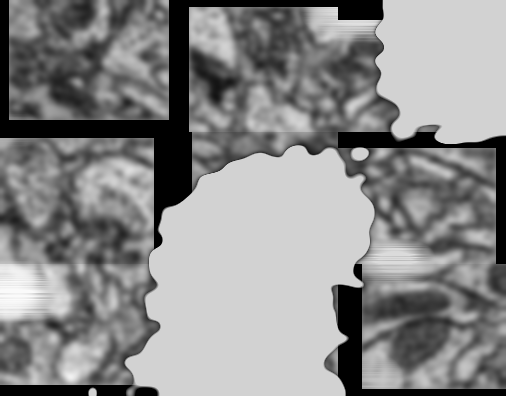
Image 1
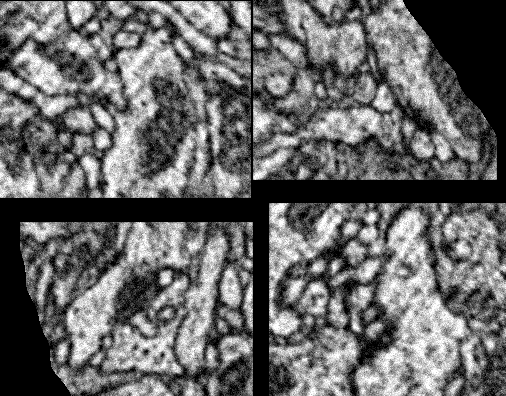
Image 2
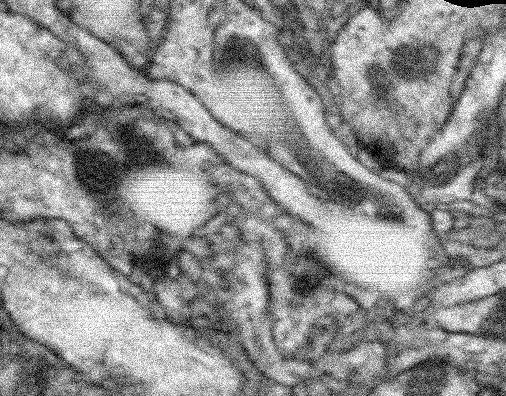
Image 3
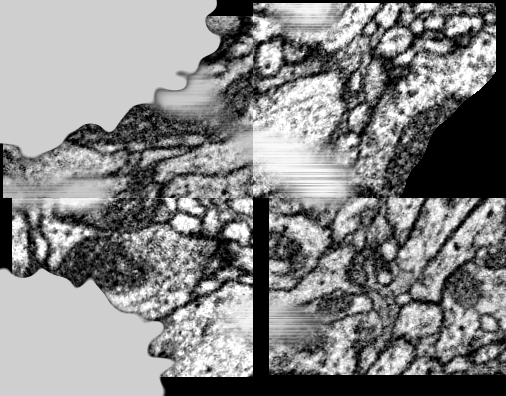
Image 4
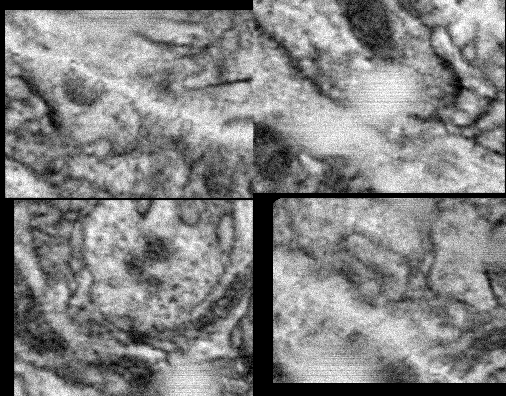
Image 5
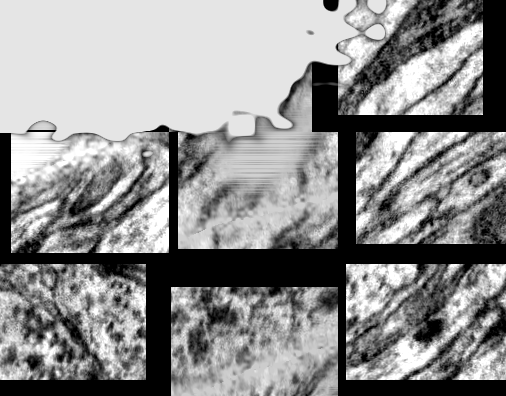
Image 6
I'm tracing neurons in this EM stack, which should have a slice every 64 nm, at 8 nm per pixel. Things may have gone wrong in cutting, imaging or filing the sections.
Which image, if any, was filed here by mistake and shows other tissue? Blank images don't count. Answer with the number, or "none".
6

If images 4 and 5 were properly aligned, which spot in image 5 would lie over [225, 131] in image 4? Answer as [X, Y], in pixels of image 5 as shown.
[73, 380]

